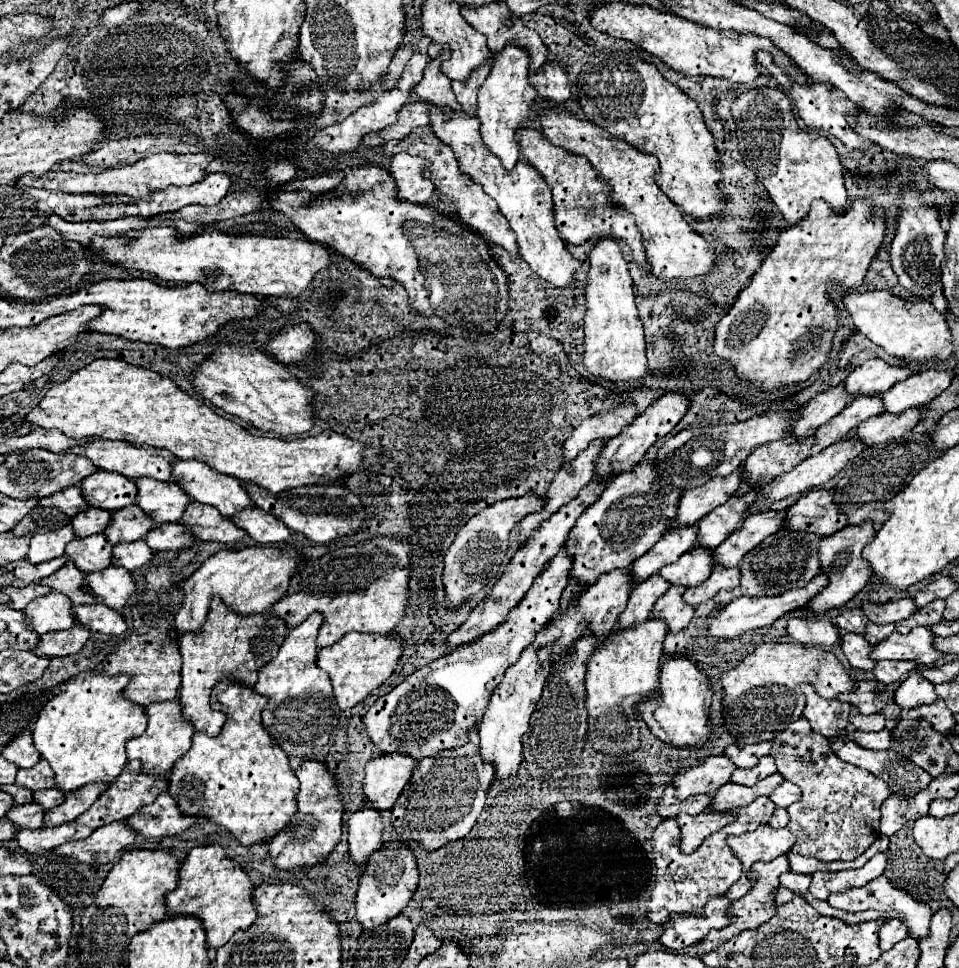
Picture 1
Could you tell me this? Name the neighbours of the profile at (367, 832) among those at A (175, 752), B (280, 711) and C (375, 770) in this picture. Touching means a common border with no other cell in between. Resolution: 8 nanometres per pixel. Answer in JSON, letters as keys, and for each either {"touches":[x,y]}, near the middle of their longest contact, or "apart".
{"A":"apart","B":"apart","C":{"touches":[372,807]}}

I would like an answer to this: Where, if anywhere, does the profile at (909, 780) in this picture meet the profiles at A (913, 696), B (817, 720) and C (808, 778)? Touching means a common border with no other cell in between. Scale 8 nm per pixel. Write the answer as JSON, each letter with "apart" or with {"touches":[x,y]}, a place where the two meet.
{"A":"apart","B":{"touches":[837,736]},"C":{"touches":[859,767]}}

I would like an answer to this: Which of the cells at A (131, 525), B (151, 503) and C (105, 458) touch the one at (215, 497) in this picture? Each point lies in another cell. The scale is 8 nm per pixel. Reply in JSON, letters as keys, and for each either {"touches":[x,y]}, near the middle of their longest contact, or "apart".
{"A":"apart","B":{"touches":[183,489]},"C":{"touches":[172,470]}}

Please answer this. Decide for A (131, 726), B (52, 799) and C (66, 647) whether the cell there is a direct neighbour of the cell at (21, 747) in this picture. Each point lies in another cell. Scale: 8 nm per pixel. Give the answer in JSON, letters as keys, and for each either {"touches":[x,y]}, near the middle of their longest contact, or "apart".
{"A":{"touches":[34,745]},"B":"apart","C":"apart"}

